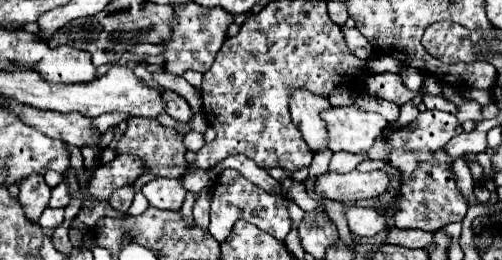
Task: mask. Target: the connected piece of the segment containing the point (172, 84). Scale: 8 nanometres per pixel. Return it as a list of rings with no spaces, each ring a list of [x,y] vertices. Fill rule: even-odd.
[[[165,70],[155,72],[153,78],[155,78],[155,80],[157,80],[165,90],[171,90],[171,92],[179,94],[181,98],[185,98],[187,104],[191,106],[191,110],[193,110],[195,114],[201,112],[201,96],[199,96],[199,92],[197,92],[197,90],[195,90],[195,88],[193,88],[185,78],[173,76],[173,74],[165,72]]]

